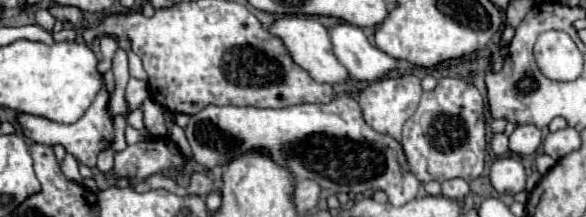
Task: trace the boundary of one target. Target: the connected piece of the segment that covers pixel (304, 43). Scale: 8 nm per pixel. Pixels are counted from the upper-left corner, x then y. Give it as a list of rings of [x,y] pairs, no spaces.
[[[284,16],[270,26],[270,32],[276,34],[278,38],[282,38],[286,48],[292,52],[294,62],[300,64],[316,82],[342,84],[350,78],[348,70],[338,62],[338,58],[332,52],[328,28],[324,24],[320,24],[316,18],[312,18],[312,16],[306,16],[306,18],[304,16]]]

